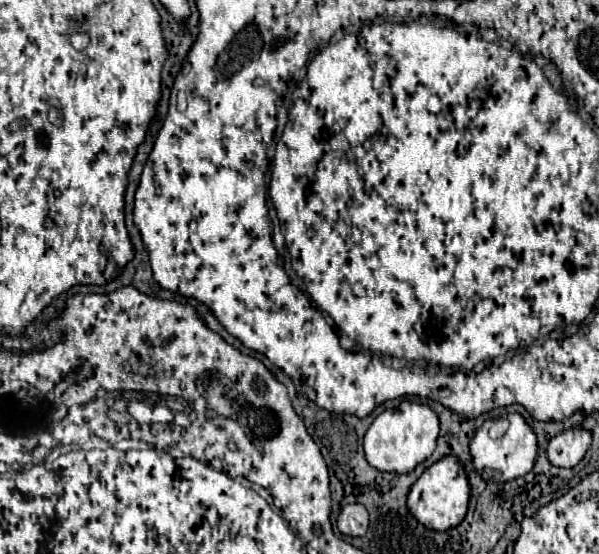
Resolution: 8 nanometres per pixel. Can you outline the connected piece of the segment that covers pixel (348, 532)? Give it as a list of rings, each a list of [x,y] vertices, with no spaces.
[[[347,504],[341,508],[337,528],[345,536],[363,536],[369,528],[369,514],[363,504]]]

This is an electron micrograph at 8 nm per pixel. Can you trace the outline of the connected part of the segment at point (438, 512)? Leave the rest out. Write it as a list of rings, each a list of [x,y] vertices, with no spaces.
[[[449,454],[449,456],[443,456],[437,462],[433,462],[419,476],[419,480],[413,484],[413,488],[409,492],[407,506],[409,506],[409,512],[423,526],[433,528],[433,530],[447,530],[447,528],[457,526],[465,518],[469,496],[471,496],[471,484],[469,484],[467,472],[465,472],[463,464],[459,462],[459,458]]]

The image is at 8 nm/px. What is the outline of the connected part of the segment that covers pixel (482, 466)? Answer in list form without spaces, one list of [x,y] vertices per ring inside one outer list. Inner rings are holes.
[[[517,412],[515,414],[509,414],[507,418],[509,418],[511,426],[509,426],[509,430],[507,430],[507,434],[503,438],[499,438],[499,440],[489,438],[489,428],[491,428],[493,420],[487,420],[475,432],[475,438],[471,440],[471,446],[469,448],[471,448],[471,454],[473,454],[475,468],[477,468],[477,472],[485,480],[507,482],[507,480],[525,476],[533,468],[533,462],[535,462],[535,456],[537,456],[537,436],[535,436],[535,432],[527,424],[527,420],[521,414],[517,414]]]

